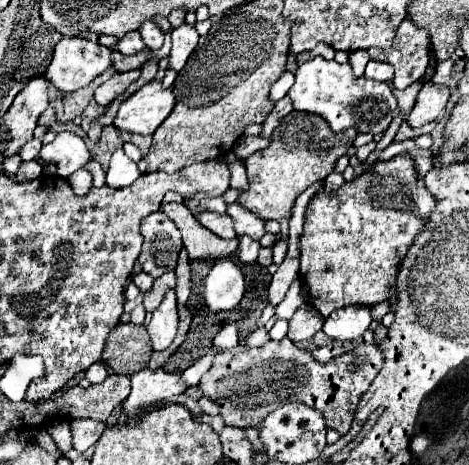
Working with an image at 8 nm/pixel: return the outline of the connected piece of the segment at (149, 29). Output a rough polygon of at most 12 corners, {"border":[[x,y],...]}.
{"border":[[150,19],[140,25],[148,49],[162,47],[164,33]]}

